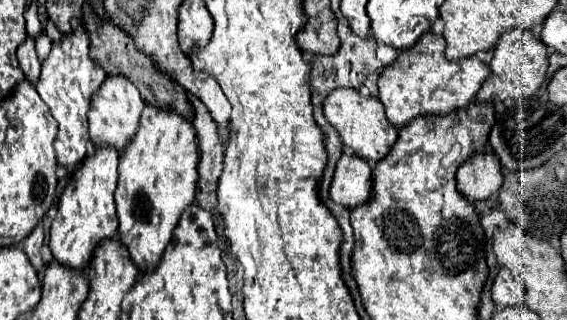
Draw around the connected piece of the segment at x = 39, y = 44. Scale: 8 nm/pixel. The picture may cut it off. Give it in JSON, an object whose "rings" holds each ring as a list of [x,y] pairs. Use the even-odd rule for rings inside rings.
{"rings":[[[42,33],[42,37],[38,37],[38,39],[36,39],[36,53],[38,53],[40,63],[44,63],[44,59],[48,57],[50,47],[52,47],[52,41],[46,37],[46,33]]]}

